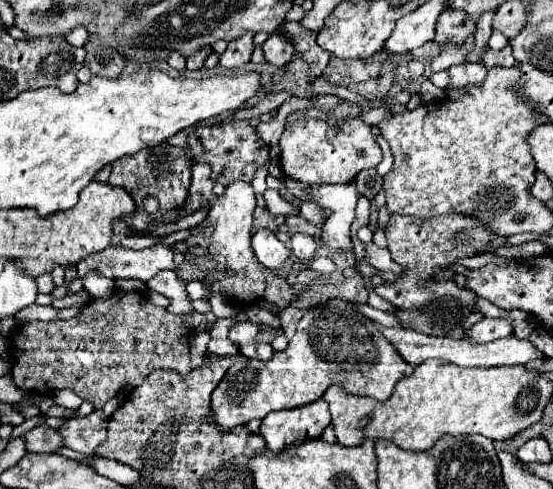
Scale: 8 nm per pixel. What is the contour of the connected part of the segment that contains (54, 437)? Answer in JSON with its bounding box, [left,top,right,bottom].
[26,425,62,453]

